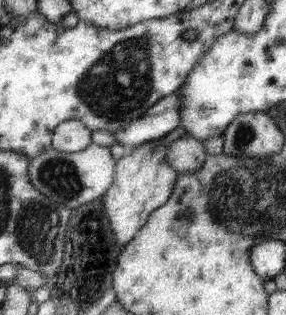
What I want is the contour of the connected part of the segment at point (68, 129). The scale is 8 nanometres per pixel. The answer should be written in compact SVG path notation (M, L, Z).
M79 119L65 121L52 136L52 148L61 152L81 152L92 143L91 131Z

